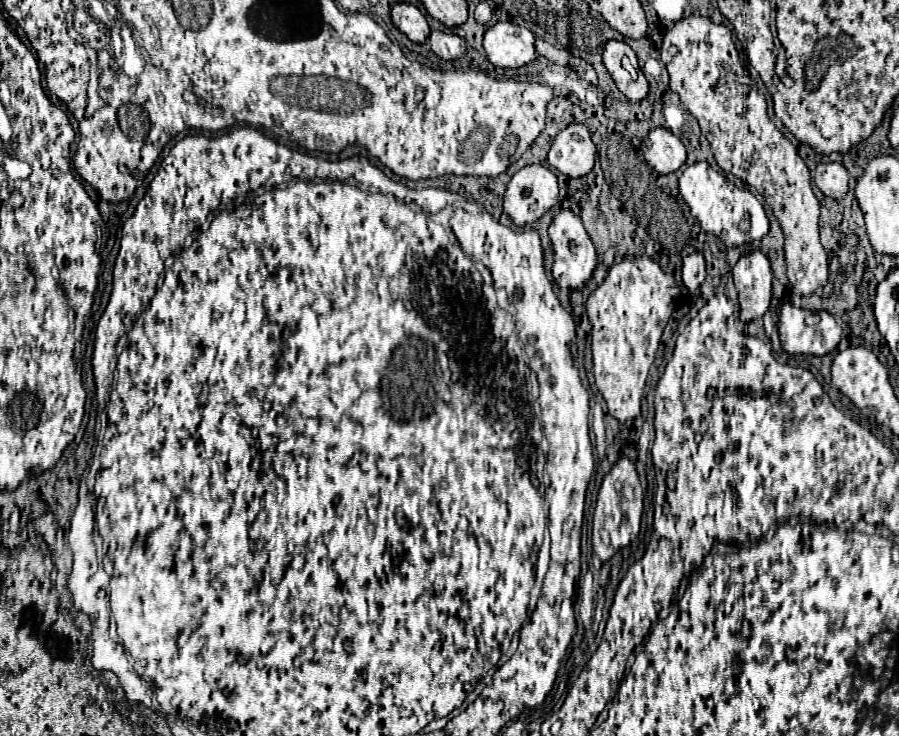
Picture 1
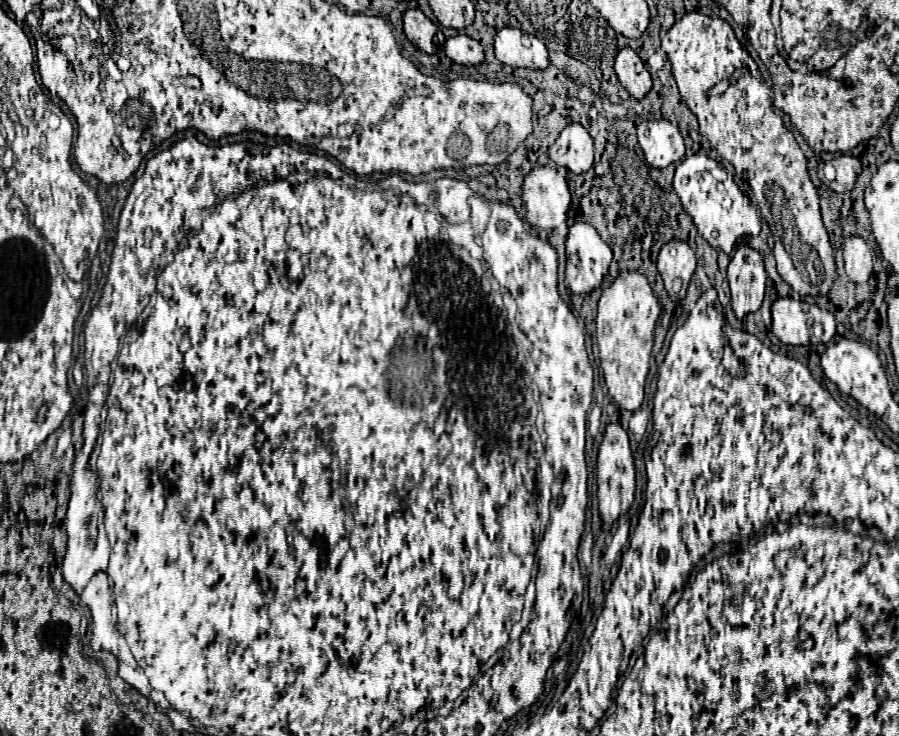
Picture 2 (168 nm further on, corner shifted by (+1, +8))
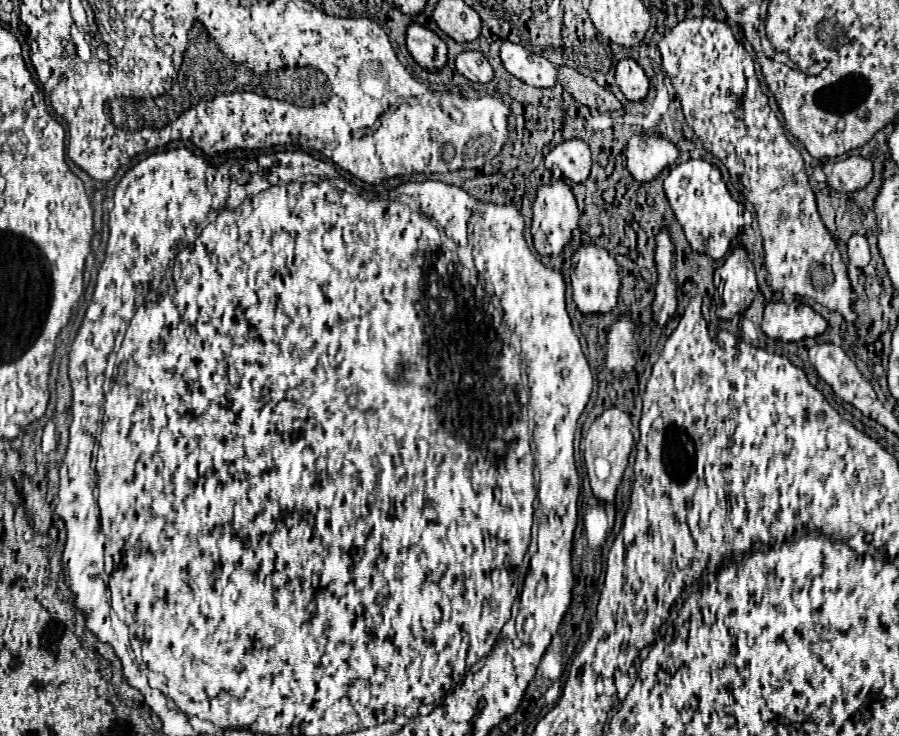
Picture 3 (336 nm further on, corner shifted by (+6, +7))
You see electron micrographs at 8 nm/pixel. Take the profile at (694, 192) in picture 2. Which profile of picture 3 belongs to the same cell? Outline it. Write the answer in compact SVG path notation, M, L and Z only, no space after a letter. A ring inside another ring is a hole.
M688 160L672 168L664 180L664 192L690 246L714 260L722 258L728 252L732 238L752 224L752 214L740 202L732 200L719 169L706 160Z

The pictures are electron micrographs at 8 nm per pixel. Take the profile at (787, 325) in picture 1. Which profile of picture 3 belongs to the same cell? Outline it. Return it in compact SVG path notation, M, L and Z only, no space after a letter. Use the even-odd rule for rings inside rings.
M770 302L764 308L762 332L774 340L798 342L802 338L816 338L826 326L826 320L805 304Z

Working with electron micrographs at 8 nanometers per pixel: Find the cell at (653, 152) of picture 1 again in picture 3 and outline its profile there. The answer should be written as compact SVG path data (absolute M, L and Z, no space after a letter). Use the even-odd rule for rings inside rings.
M632 136L626 148L626 168L636 182L652 182L664 168L674 164L678 148L662 136Z

